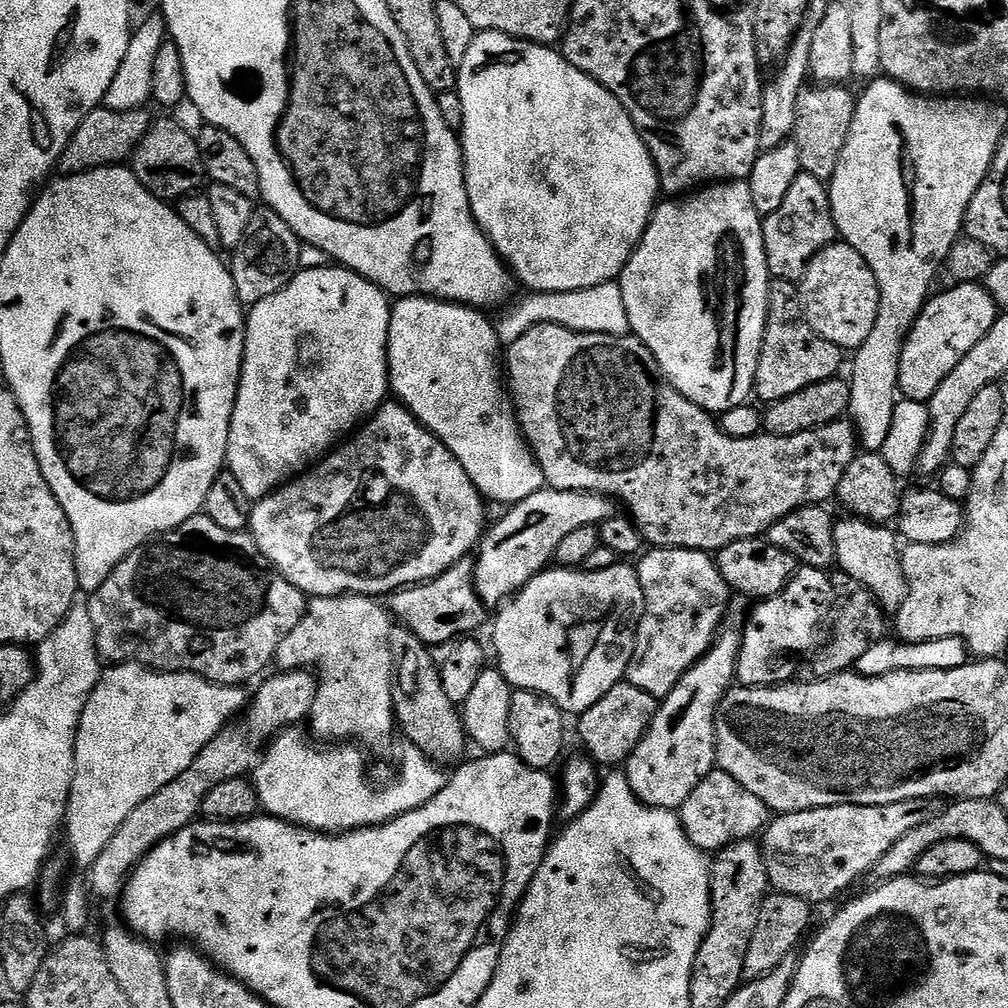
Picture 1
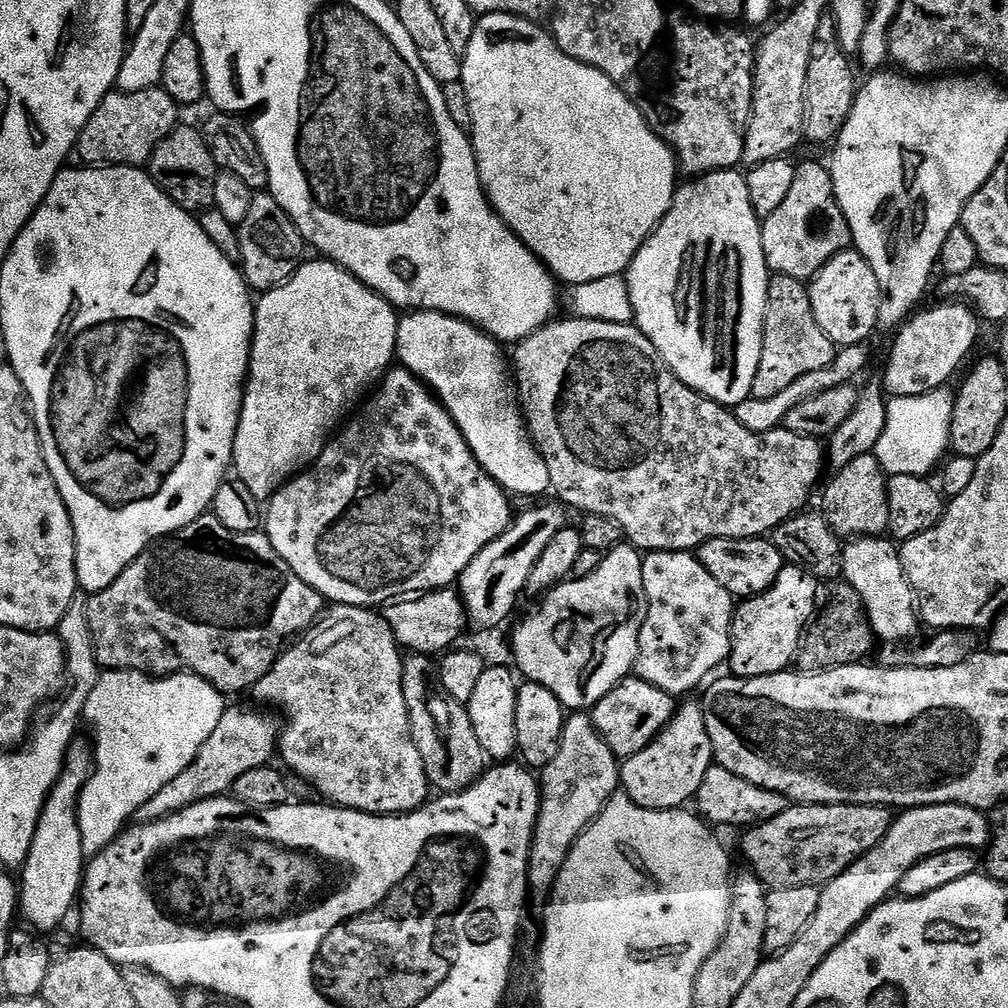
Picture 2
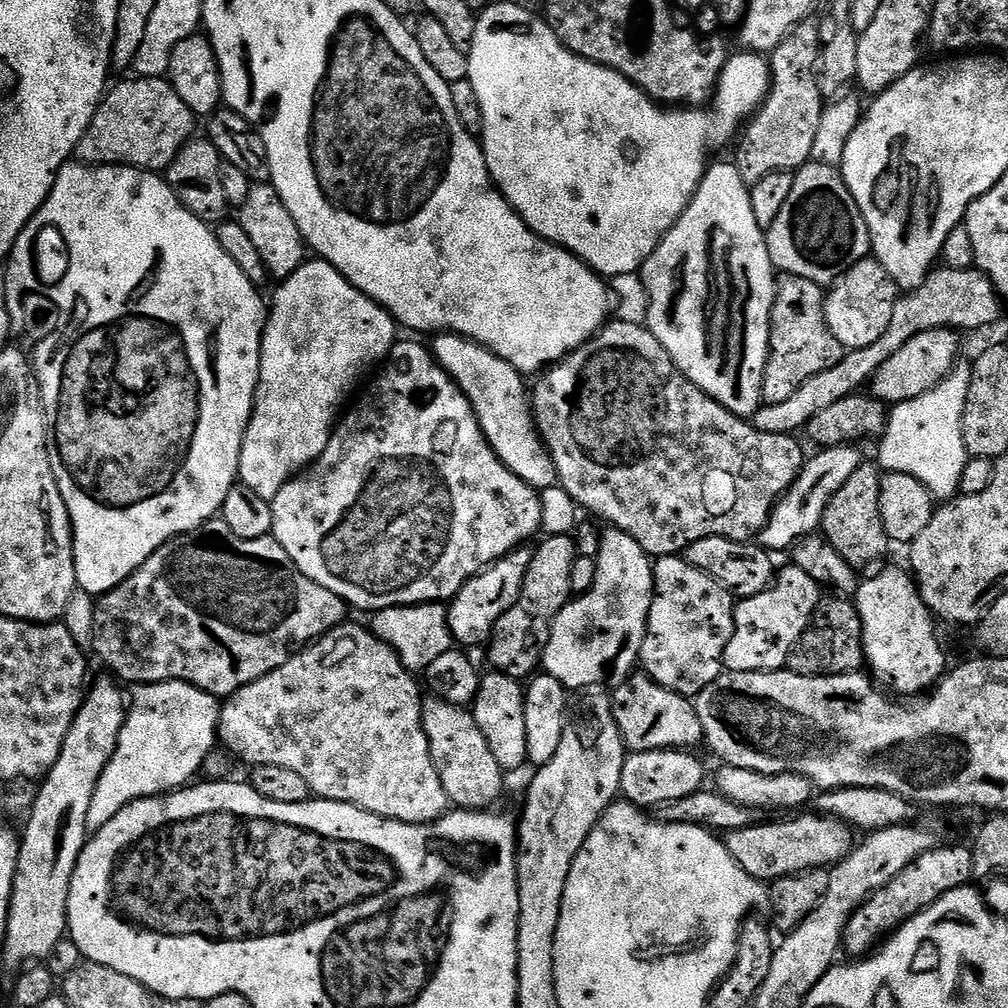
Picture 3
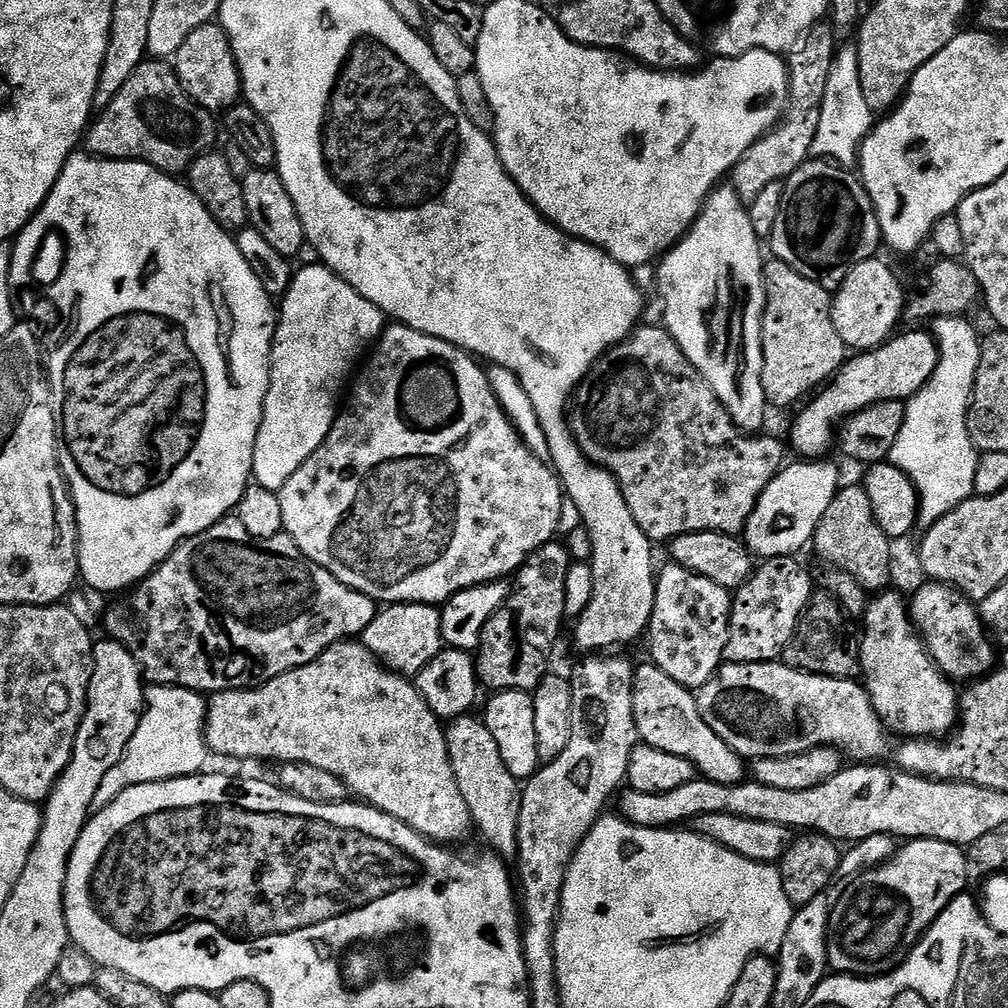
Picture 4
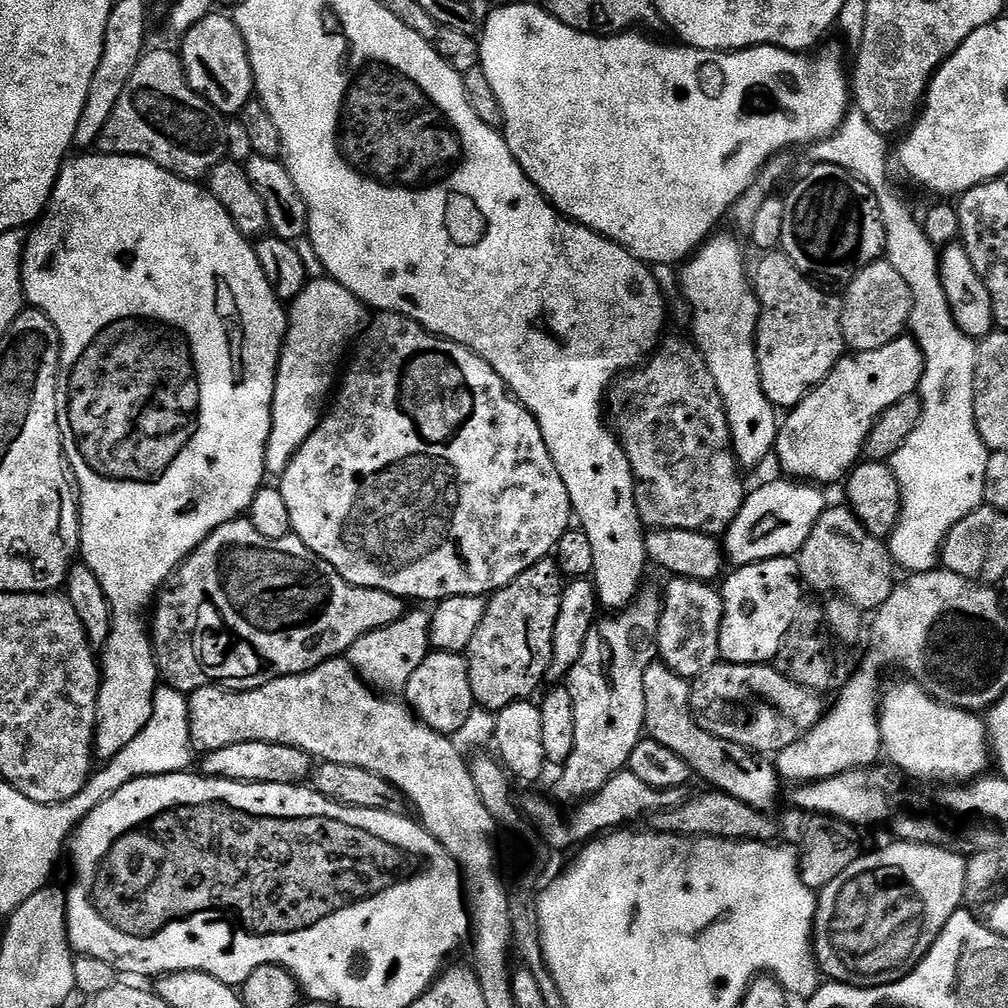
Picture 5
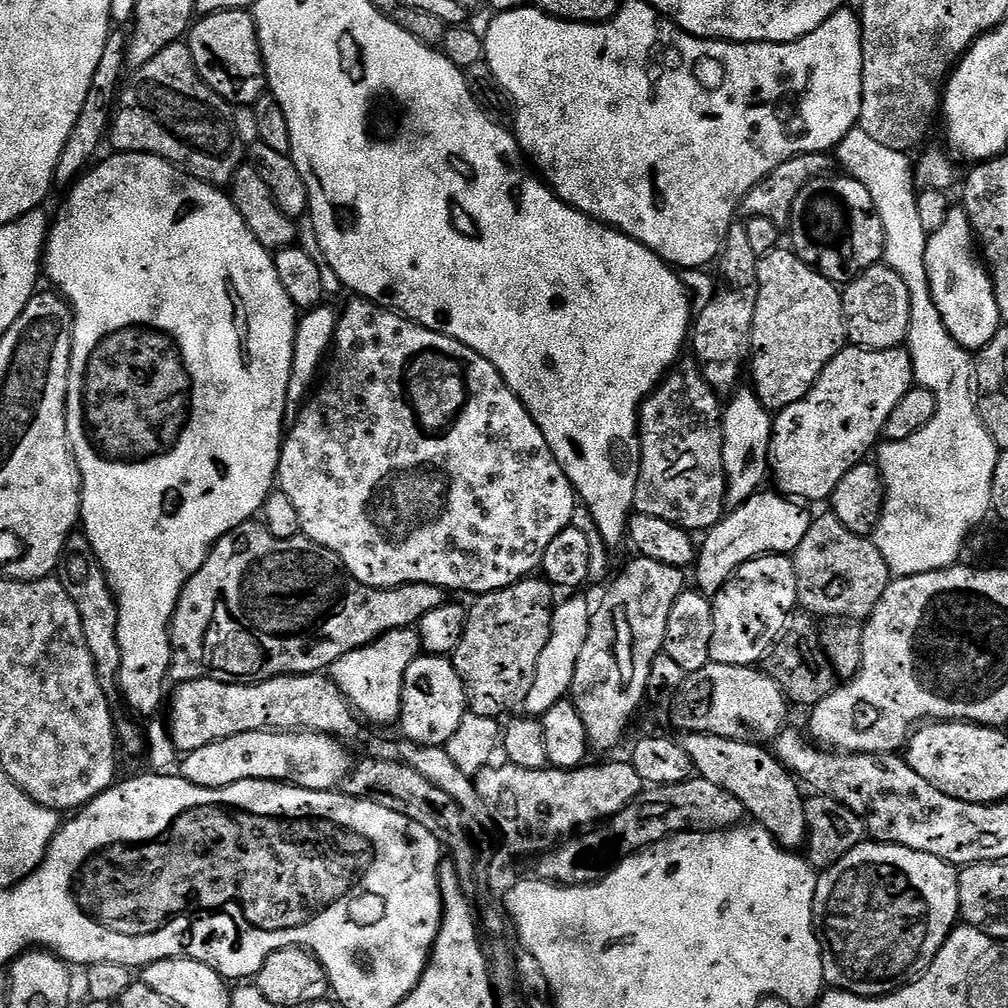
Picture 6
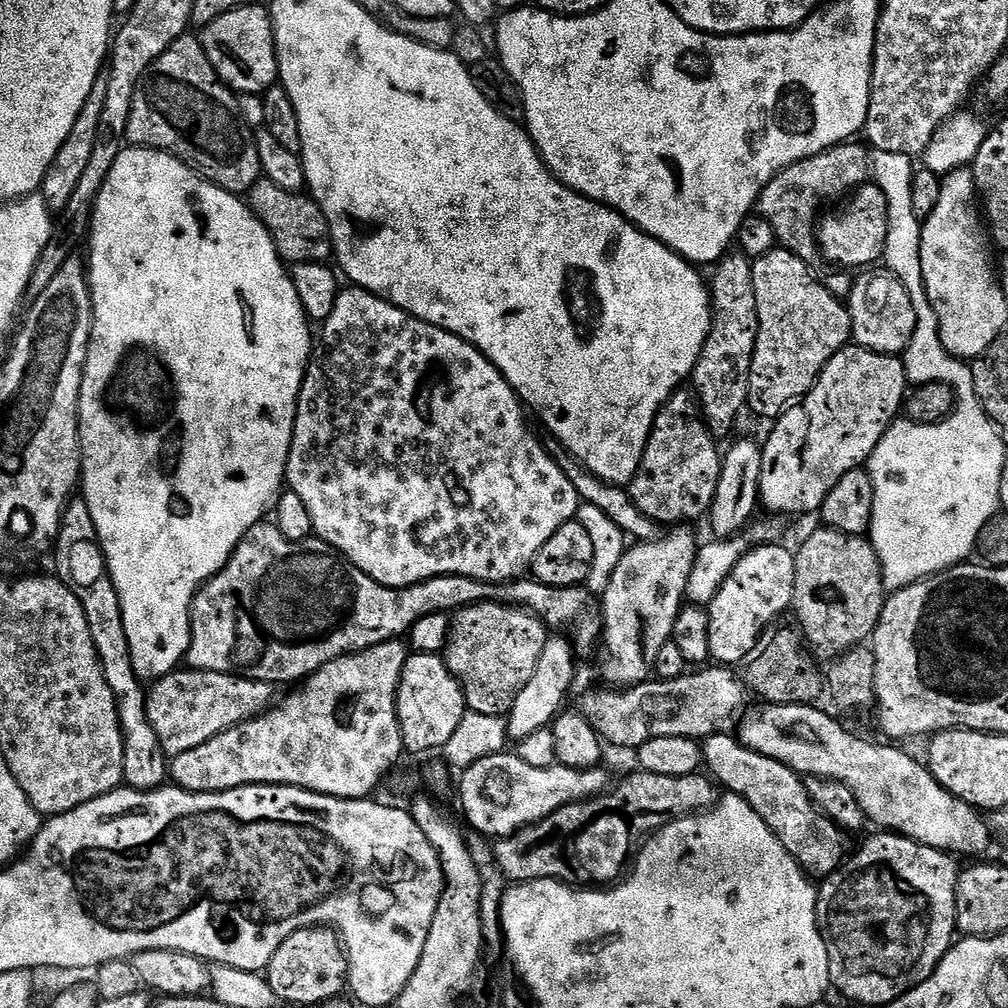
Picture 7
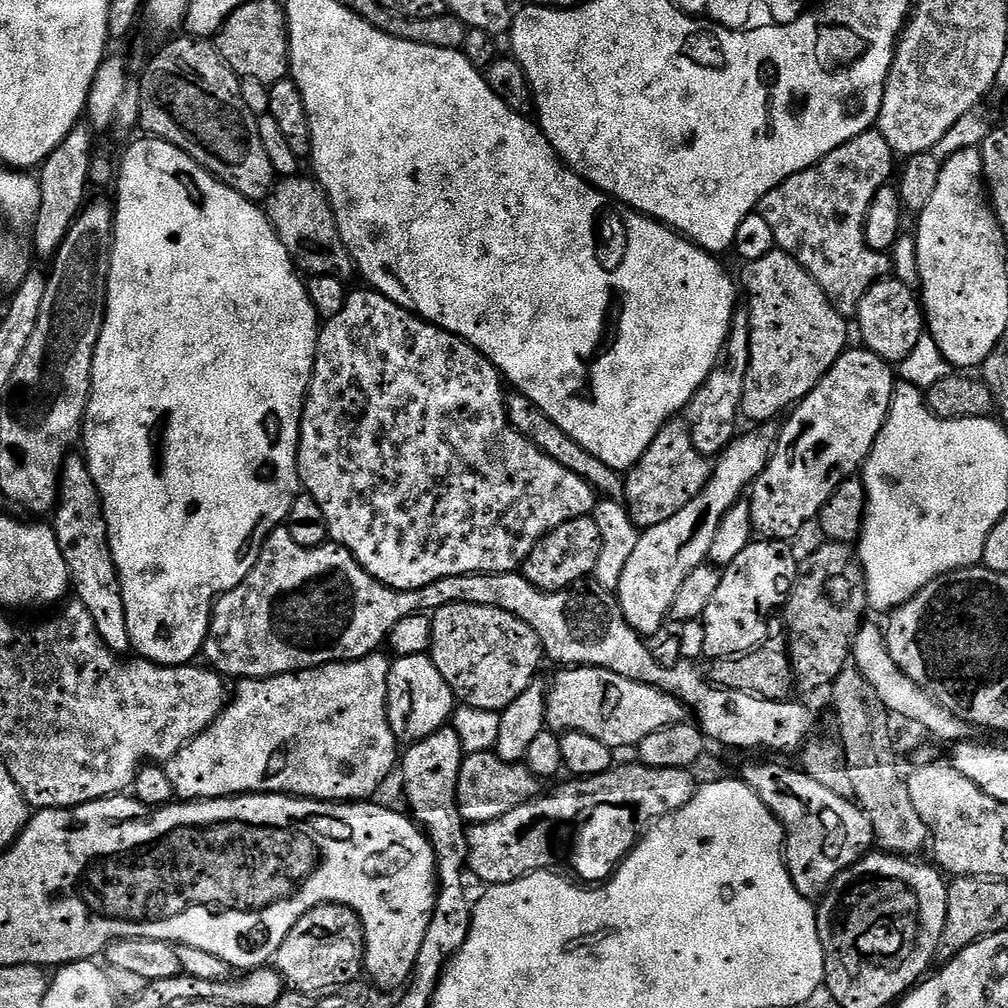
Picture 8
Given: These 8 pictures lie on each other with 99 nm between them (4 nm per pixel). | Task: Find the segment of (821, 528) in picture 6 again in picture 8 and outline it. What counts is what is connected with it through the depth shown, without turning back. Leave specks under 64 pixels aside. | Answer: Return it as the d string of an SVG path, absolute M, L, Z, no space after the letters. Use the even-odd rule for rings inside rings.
M831 542L821 543L821 548L816 548L808 557L799 561L796 570L796 581L792 587L792 592L788 595L788 603L784 605L782 609L782 615L784 615L784 624L788 627L786 631L786 639L788 642L788 653L790 654L790 662L792 663L792 678L797 689L802 690L801 693L807 694L818 690L819 688L826 688L832 681L838 678L838 674L849 667L850 657L852 655L852 643L854 638L858 634L860 625L865 623L866 616L864 612L869 611L868 595L866 594L866 578L864 577L864 567L860 565L857 553L853 551L849 545L846 544L834 544Z

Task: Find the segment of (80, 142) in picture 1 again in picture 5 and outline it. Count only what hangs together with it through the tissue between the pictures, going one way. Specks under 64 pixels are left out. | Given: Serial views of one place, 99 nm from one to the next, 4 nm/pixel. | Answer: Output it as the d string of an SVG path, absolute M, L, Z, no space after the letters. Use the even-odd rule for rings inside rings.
M156 48L153 52L152 49L145 51L134 74L130 74L130 82L126 82L126 90L122 90L122 98L118 98L118 106L114 106L114 114L110 114L102 130L98 148L105 156L141 156L176 176L200 182L214 166L229 159L227 129L228 120L224 113L189 86L184 76L184 61L179 55L175 51Z

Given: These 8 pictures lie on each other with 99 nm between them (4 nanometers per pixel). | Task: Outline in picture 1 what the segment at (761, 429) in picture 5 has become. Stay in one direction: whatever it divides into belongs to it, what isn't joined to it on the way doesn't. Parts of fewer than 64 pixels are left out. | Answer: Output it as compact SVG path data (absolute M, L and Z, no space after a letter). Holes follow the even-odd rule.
M743 180L716 182L679 198L661 199L657 203L655 212L652 213L652 221L648 223L644 237L640 239L640 245L628 260L628 265L624 267L618 283L622 290L622 299L626 301L626 314L630 318L631 335L638 337L648 347L650 354L654 354L665 380L669 380L682 395L690 398L690 402L713 414L723 414L726 410L734 410L738 406L749 403L756 383L756 371L764 341L764 327L768 321L770 273L764 249L764 225L754 206L754 198L750 198L750 186L747 182Z

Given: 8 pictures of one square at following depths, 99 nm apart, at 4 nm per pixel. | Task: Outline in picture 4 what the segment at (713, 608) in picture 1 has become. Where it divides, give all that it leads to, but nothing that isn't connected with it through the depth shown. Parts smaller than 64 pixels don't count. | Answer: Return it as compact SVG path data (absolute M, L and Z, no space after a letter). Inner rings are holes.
M668 562L656 576L656 597L646 641L652 647L651 663L658 665L683 688L699 690L725 663L733 593L710 578L702 578Z

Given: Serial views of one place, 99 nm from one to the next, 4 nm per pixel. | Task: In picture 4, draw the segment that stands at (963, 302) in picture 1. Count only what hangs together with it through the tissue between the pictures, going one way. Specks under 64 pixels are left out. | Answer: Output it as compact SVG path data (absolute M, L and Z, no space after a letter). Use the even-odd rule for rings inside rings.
M904 332L893 335L885 344L870 352L853 355L816 395L799 409L792 424L792 444L804 458L824 458L838 436L838 426L849 416L878 402L909 401L934 374L940 357L935 336L924 332Z

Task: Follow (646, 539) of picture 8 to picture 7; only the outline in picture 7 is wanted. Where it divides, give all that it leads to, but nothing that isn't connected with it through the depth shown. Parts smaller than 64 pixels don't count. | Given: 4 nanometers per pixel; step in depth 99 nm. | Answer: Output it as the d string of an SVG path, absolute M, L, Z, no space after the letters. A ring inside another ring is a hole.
M676 526L669 531L672 532L669 536L667 533L658 540L633 543L614 570L610 584L602 595L602 648L608 653L600 664L600 672L608 683L605 685L616 690L633 688L635 684L645 683L653 675L654 658L658 658L658 650L662 650L662 646L671 641L674 622L686 604L686 581L690 579L690 570L694 570L698 547L698 540L692 537L690 529L688 526Z

